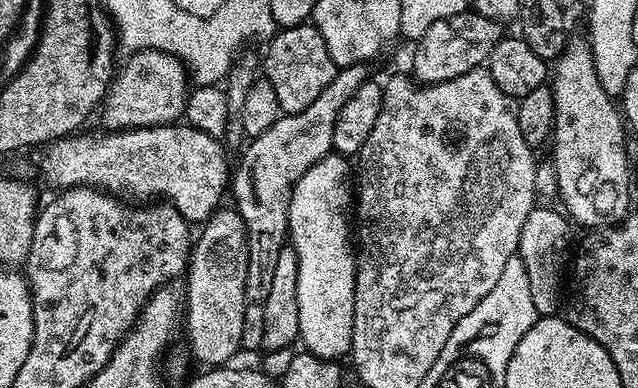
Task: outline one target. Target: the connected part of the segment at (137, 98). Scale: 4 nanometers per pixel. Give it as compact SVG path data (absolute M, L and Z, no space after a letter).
M141 49L131 54L124 66L115 70L112 83L104 95L98 118L108 131L141 129L171 125L184 115L184 104L190 92L190 74L179 57L157 49Z

